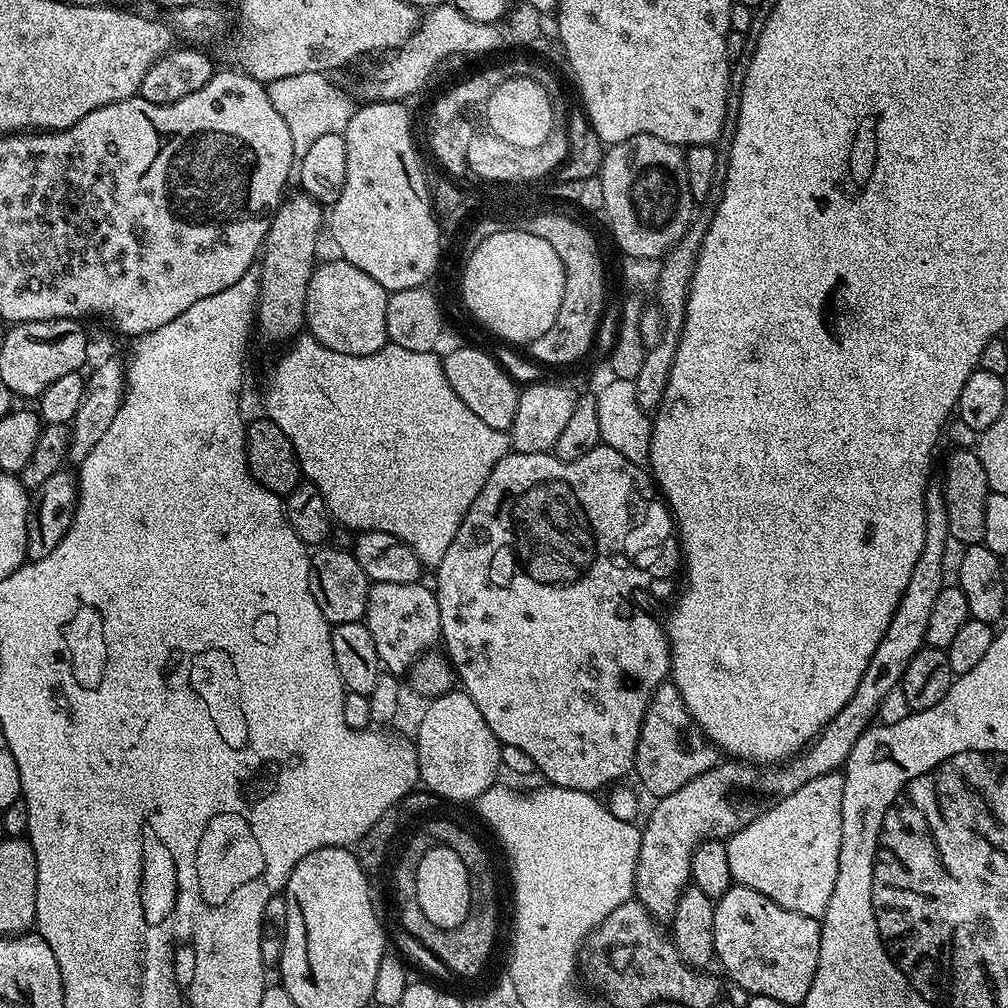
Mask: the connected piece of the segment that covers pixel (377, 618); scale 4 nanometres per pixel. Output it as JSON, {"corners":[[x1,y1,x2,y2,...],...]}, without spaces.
{"corners":[[378,582,369,590,366,623,370,638,378,650,381,665,389,673,407,673,412,665,429,650,437,647,440,640,440,611,438,598,424,582]]}

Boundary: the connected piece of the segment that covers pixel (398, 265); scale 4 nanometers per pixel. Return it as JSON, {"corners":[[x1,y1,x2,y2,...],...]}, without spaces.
{"corners":[[373,99,372,104,360,104,355,114,350,118,350,126,342,134,346,142,346,186,342,186,342,194,336,204,331,205,330,215,326,224,332,227,332,240,336,243,336,248,343,259,348,260,358,270,370,274,378,286,382,286,389,294,398,290,410,290,411,288,423,288,429,283,428,279,436,272,436,267,440,264,440,237,442,231,437,224,436,215,433,212,433,193,430,191,430,180,424,177,424,168,420,165,420,156,416,153,416,140,412,137,412,116,408,113,408,104,399,100,378,100]]}

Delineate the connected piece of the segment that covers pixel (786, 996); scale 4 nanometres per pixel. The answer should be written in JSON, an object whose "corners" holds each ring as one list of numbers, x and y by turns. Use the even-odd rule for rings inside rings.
{"corners":[[733,883,726,894,715,901,715,906,712,931,715,959,718,964,720,960,725,974,748,996,778,998,778,1002,786,1002,790,1006,803,1005,806,994,810,994,810,982,814,982,814,974,818,970,821,921,806,914,794,914,794,910,786,910,778,906,778,902,770,902,766,894,758,894,758,890,750,890,750,886,737,883]]}

